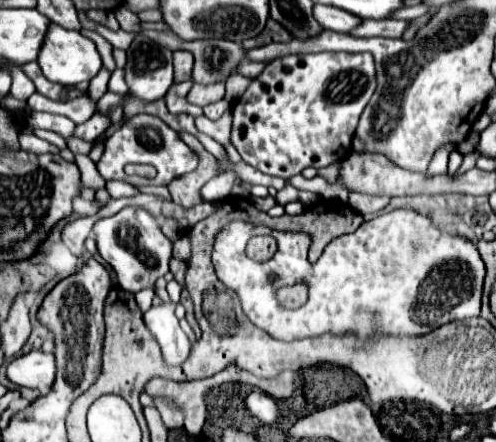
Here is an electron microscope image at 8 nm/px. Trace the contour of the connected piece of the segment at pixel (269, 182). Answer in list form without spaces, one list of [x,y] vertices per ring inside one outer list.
[[[243,161],[235,163],[235,165],[233,165],[233,169],[235,169],[235,173],[239,175],[239,179],[241,179],[241,181],[245,181],[245,183],[249,183],[249,185],[275,187],[275,189],[279,191],[279,189],[283,189],[283,185],[287,183],[287,181],[283,181],[283,179],[279,179],[279,177],[265,175],[265,173],[261,173],[259,169],[255,169],[255,167],[251,167],[251,165],[243,163]]]

